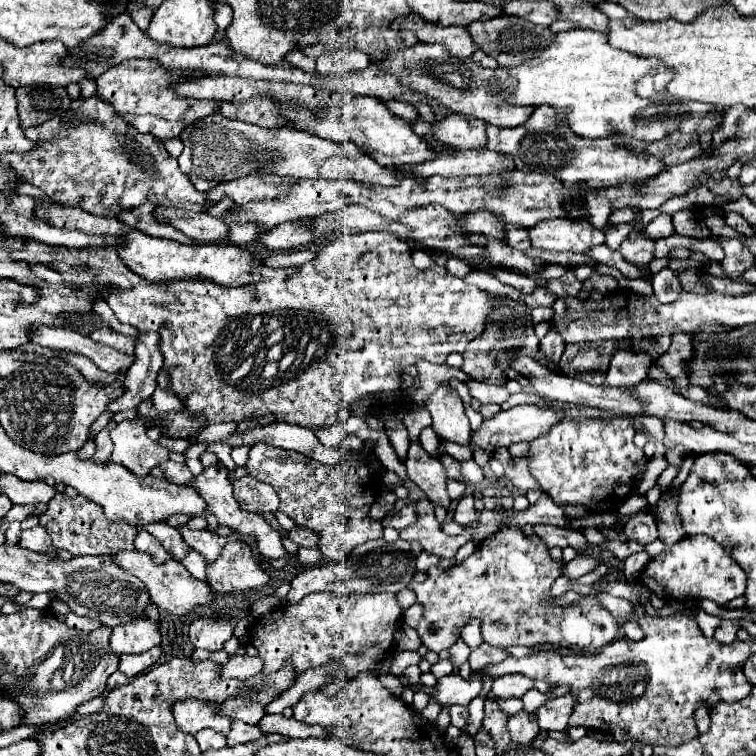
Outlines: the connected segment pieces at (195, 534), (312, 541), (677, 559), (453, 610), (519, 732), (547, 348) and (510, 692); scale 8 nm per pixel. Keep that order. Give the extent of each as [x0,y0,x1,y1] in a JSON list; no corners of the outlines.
[[180,528,230,564],[287,528,319,547],[640,536,746,606],[410,528,618,652],[508,712,540,746],[540,332,562,364],[492,676,534,698]]

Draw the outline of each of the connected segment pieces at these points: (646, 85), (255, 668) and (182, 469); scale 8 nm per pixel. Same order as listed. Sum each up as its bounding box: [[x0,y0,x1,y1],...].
[[636,74,654,98],[220,654,262,682],[160,462,194,484]]

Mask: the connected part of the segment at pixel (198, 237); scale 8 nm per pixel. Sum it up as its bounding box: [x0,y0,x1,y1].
[156,208,228,244]

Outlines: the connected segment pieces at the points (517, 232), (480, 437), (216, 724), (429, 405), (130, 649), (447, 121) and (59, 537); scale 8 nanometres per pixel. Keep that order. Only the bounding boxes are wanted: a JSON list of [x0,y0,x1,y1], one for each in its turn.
[[502,226,530,250],[472,404,564,448],[172,698,230,734],[424,386,470,446],[110,618,160,656],[430,114,486,150],[40,492,138,556]]

